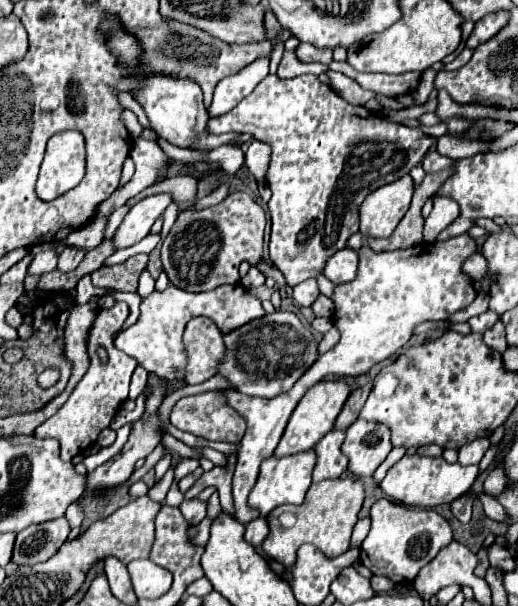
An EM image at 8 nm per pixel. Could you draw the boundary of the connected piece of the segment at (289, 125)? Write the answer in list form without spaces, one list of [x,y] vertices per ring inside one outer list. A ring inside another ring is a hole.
[[[268,74],[236,108],[232,108],[228,114],[210,118],[208,130],[212,134],[224,134],[230,130],[250,132],[254,140],[270,144],[272,158],[266,172],[266,182],[272,190],[272,198],[268,202],[272,218],[270,260],[292,288],[308,278],[322,276],[326,260],[334,252],[346,248],[348,238],[358,232],[358,208],[362,200],[380,186],[408,174],[434,142],[434,138],[424,136],[416,128],[390,122],[380,114],[366,111],[364,106],[346,102],[314,74],[304,74],[290,80],[280,80],[278,76]]]

